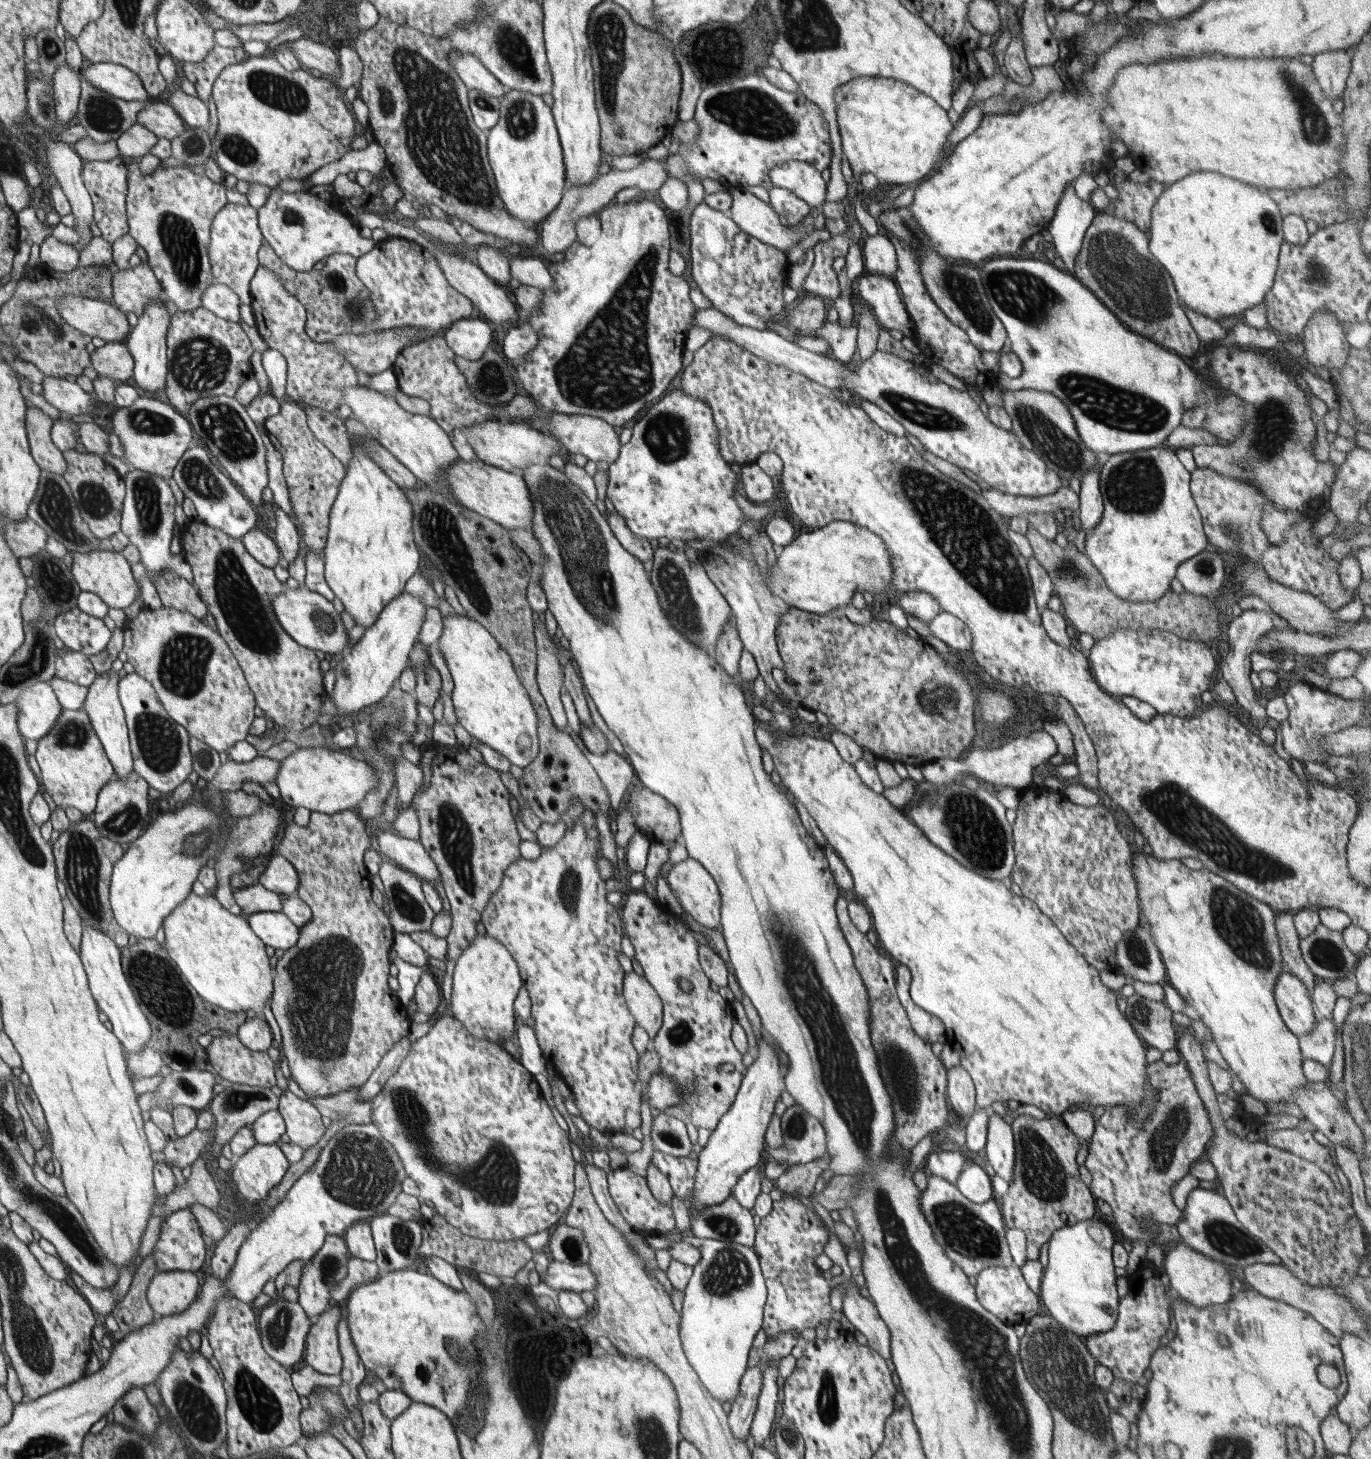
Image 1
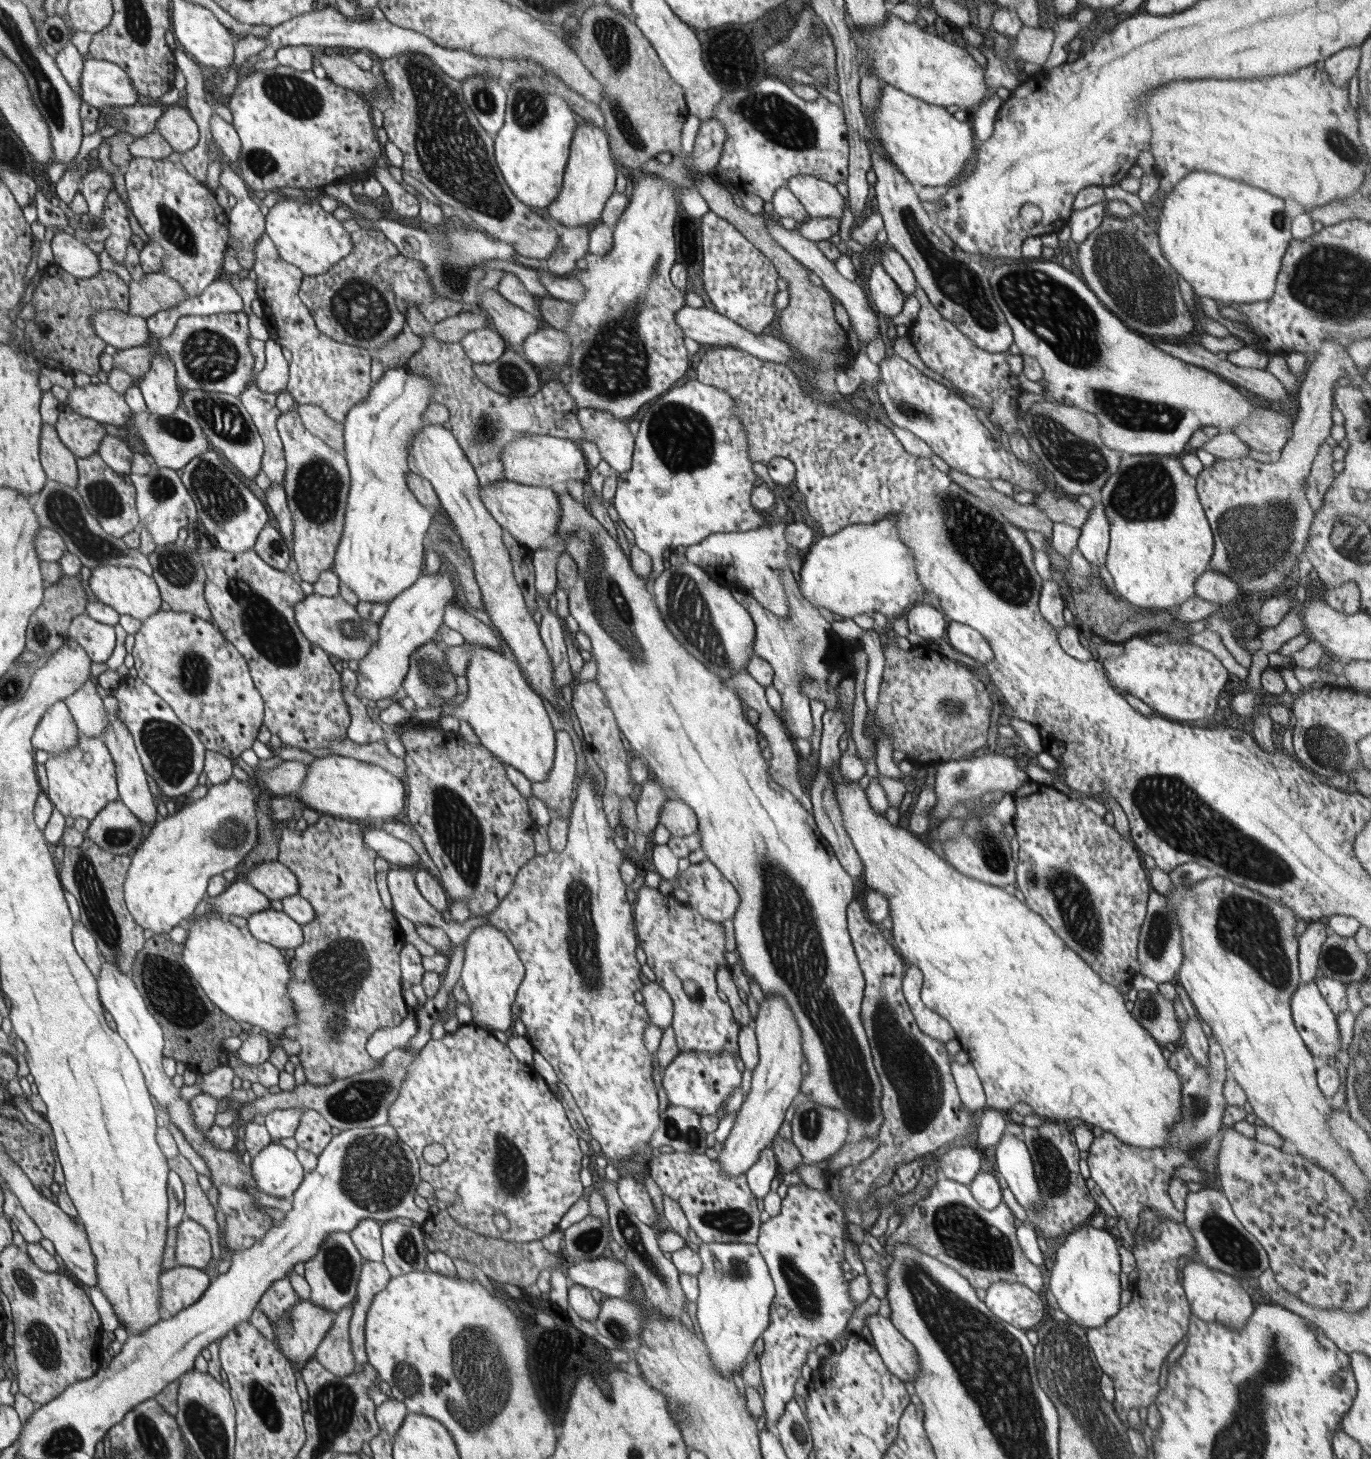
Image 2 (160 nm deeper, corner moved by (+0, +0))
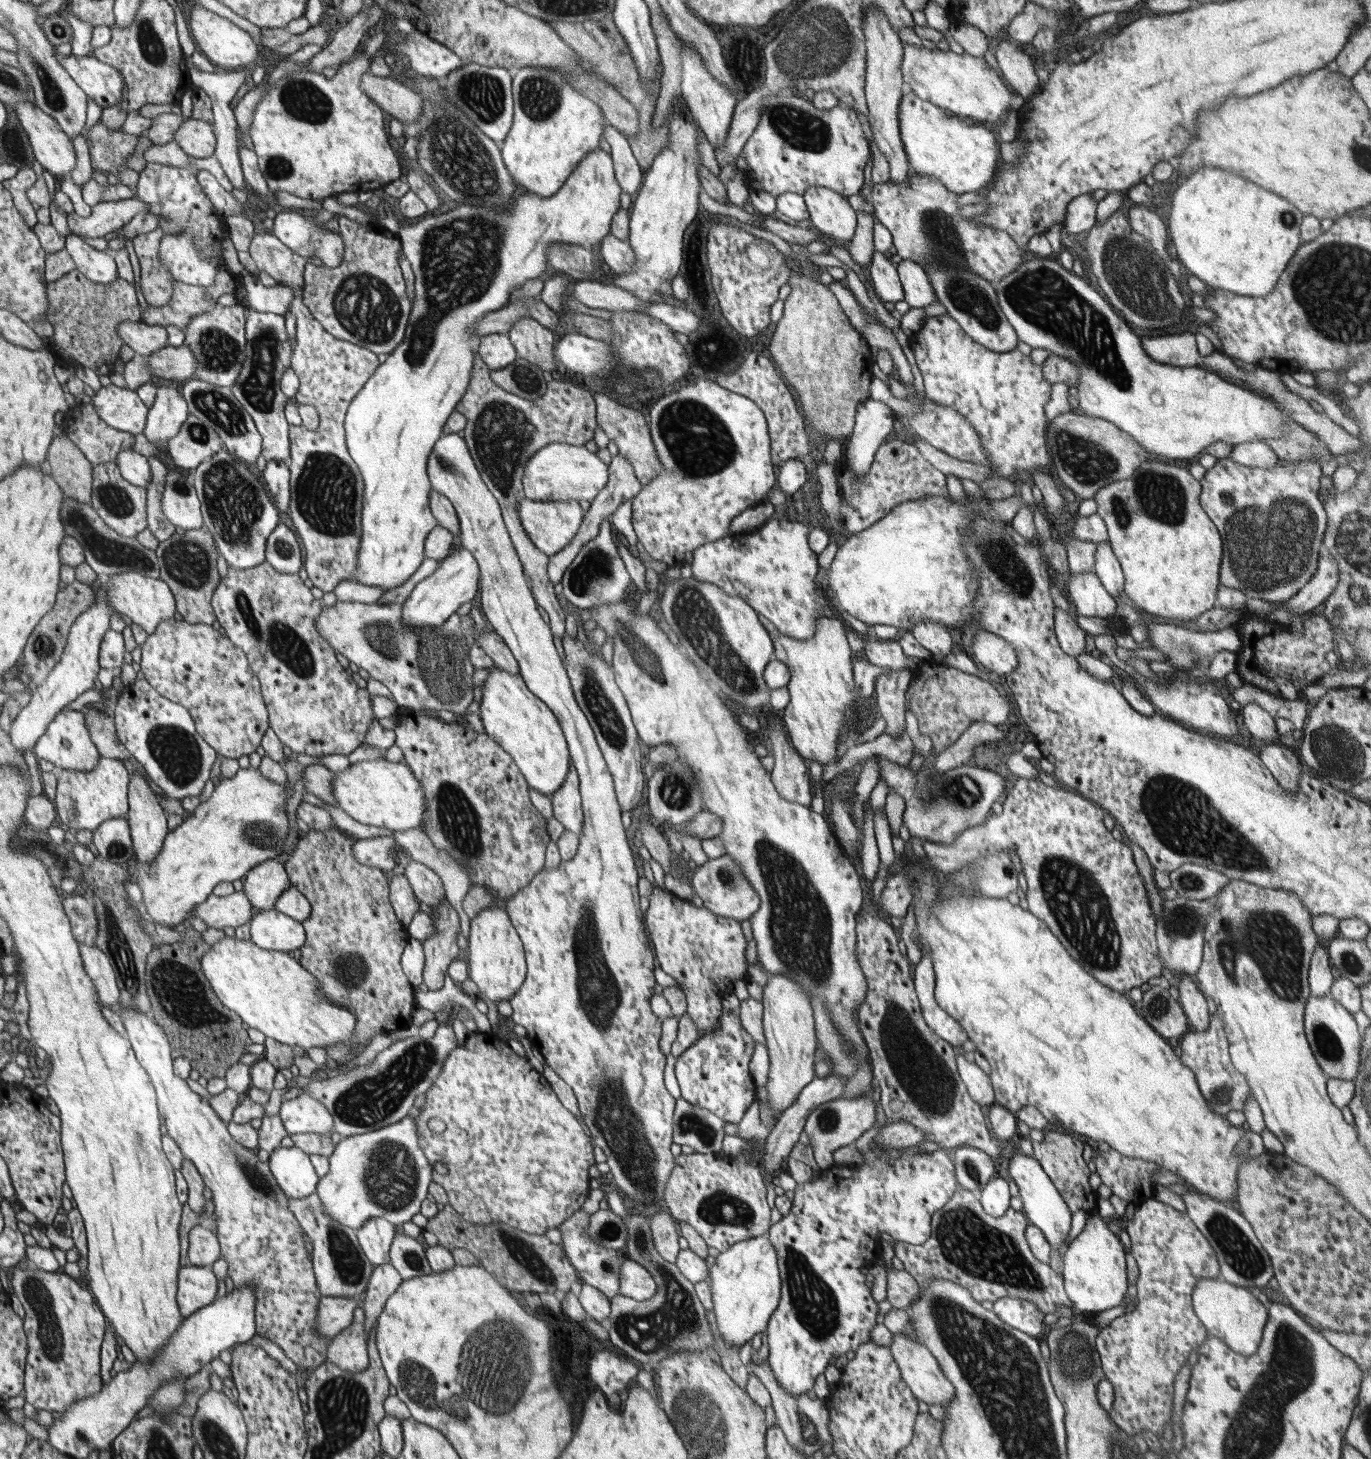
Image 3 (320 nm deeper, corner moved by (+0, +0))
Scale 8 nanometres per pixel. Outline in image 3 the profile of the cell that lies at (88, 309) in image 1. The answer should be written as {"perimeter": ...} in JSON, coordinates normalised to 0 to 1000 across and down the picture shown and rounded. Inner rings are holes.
{"perimeter":[[[103,220],[89,221],[85,225],[85,230],[104,245],[108,245],[123,236],[123,229],[120,224],[110,223]]]}

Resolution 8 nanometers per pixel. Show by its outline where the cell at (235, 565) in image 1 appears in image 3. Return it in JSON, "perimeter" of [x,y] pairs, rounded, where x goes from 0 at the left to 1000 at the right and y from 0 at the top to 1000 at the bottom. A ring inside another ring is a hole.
{"perimeter":[[[196,385],[174,391],[166,387],[166,393],[156,405],[155,411],[158,425],[163,435],[182,449],[182,456],[190,465],[191,476],[196,485],[197,500],[214,517],[225,518],[254,518],[262,513],[274,493],[271,477],[263,473],[257,463],[247,455],[243,443],[231,431],[235,414],[216,393],[206,393]]]}

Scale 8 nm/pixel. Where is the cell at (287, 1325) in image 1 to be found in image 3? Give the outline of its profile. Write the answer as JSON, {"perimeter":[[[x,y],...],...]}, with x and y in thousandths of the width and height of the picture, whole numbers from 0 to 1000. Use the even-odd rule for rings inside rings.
{"perimeter":[[[234,889],[232,894],[231,912],[239,918],[242,918],[257,907],[262,890]]]}

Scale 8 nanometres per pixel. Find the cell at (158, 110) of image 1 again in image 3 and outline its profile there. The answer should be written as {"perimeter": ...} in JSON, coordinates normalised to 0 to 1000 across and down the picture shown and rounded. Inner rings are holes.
{"perimeter":[[[133,82],[128,90],[128,96],[137,107],[152,108],[158,105],[158,93],[153,84],[144,82]]]}

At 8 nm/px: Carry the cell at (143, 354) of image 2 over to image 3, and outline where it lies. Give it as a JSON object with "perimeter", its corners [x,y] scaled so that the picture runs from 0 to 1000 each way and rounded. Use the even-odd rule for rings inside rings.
{"perimeter":[[[124,236],[112,241],[107,245],[109,255],[112,258],[125,260],[126,262],[142,259],[145,248],[137,237]]]}

